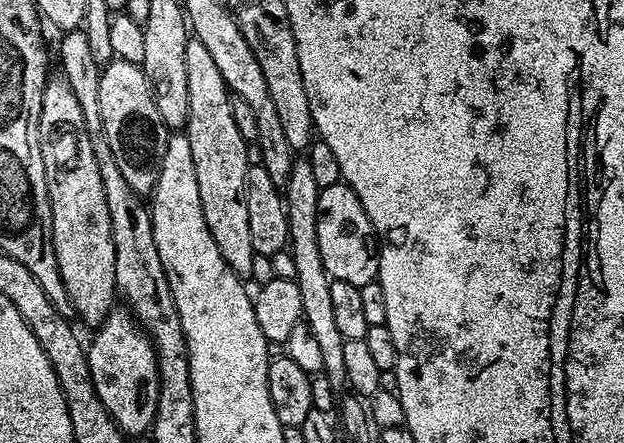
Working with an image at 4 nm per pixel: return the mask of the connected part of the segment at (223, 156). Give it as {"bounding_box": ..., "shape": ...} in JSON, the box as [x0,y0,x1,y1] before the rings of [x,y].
{"bounding_box":[185,39,256,275],"shape":[[[194,39],[188,40],[185,47],[185,76],[189,78],[189,119],[185,132],[189,139],[189,151],[193,151],[193,167],[197,175],[197,187],[201,195],[205,223],[209,227],[209,235],[213,235],[213,243],[217,243],[217,251],[221,251],[221,259],[225,259],[225,263],[235,273],[250,275],[256,252],[253,239],[249,235],[249,207],[245,203],[248,142],[243,140],[241,131],[237,131],[231,106],[232,94],[228,90],[225,79],[221,79],[221,70],[209,55],[205,43]]]}

